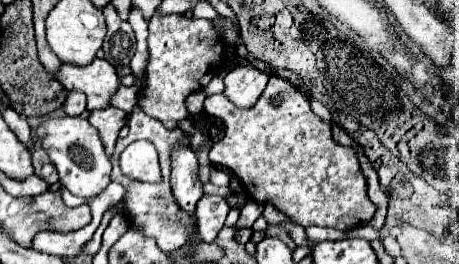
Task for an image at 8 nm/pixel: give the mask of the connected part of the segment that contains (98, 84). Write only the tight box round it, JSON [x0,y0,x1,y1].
[58,58,120,110]

